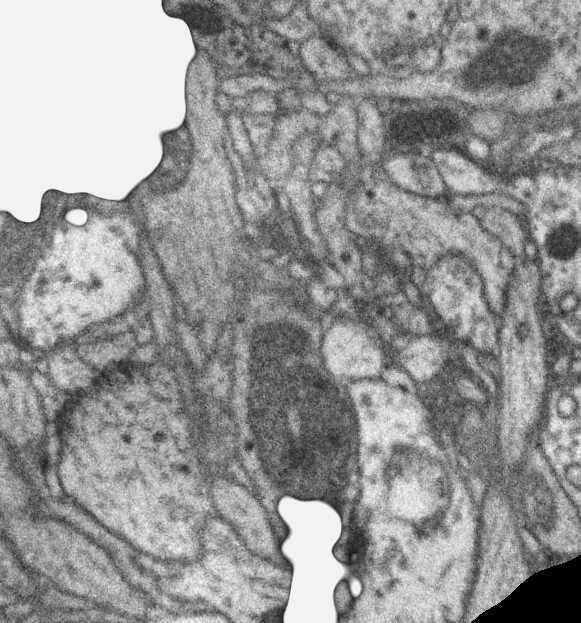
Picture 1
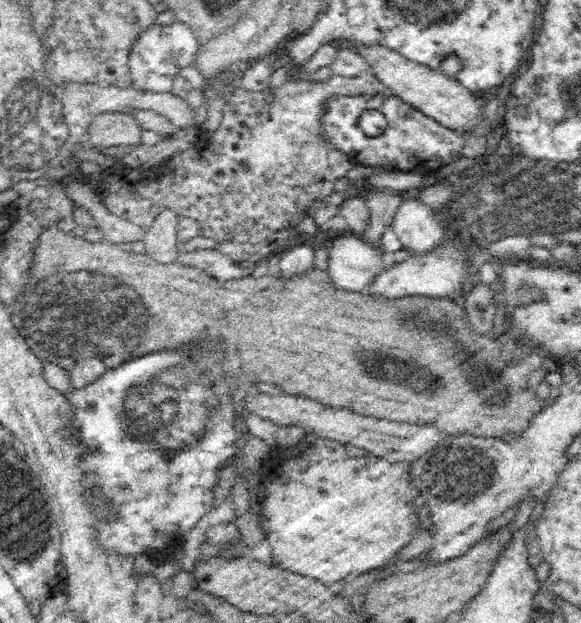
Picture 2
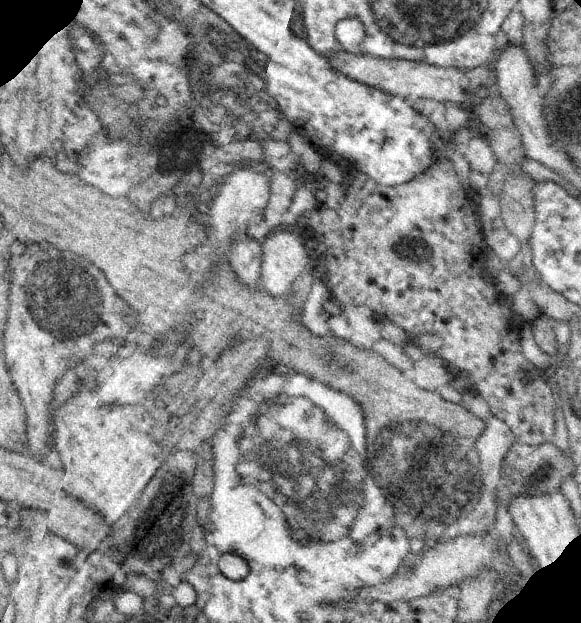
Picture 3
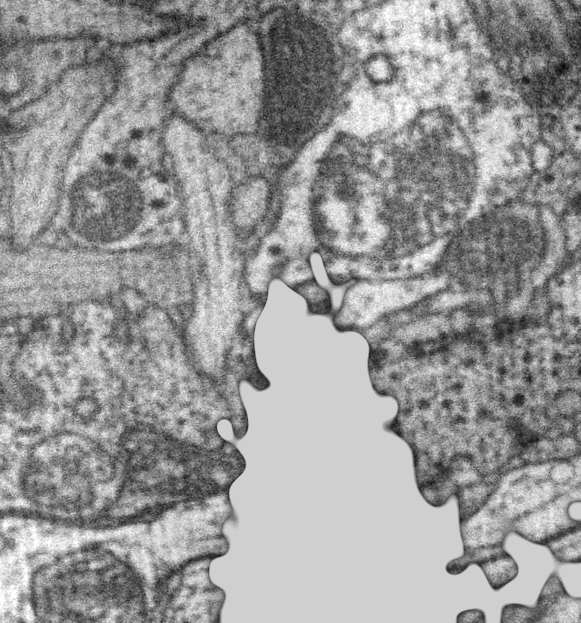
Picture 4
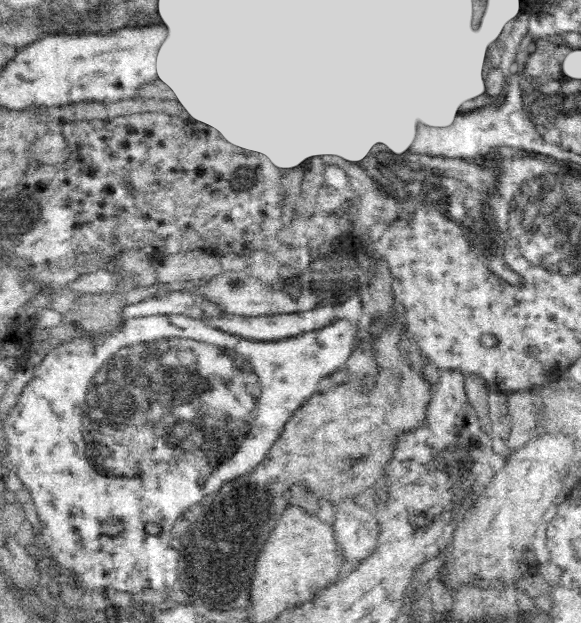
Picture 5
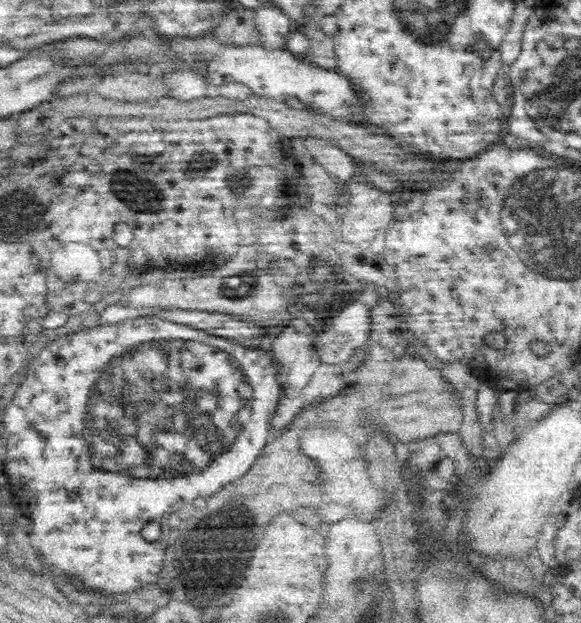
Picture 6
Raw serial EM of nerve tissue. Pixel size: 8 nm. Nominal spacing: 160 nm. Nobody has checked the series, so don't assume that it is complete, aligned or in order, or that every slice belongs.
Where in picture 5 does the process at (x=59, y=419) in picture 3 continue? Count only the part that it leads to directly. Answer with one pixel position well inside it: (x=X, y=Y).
(x=301, y=556)

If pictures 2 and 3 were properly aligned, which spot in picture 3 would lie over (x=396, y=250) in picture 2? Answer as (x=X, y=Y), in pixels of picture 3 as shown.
(x=256, y=201)

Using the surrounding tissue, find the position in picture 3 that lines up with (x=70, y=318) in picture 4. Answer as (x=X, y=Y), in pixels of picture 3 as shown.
(x=92, y=183)

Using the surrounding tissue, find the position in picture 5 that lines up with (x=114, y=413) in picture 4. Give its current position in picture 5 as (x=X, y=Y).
(x=502, y=267)

